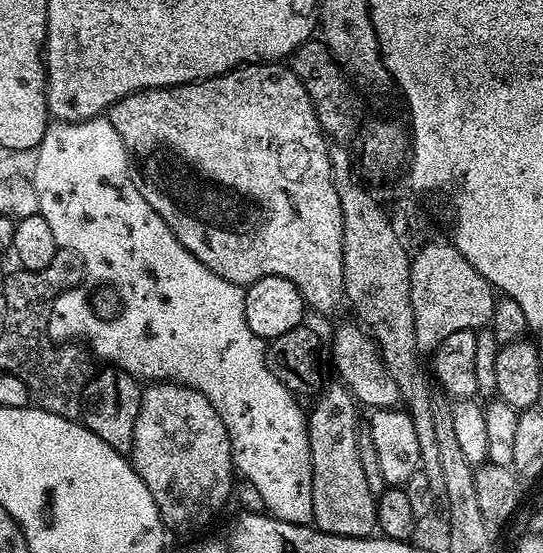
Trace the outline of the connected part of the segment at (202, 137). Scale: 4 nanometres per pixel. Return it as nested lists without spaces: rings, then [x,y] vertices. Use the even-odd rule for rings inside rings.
[[[246,63],[237,69],[231,69],[228,73],[222,73],[218,77],[207,77],[204,81],[196,81],[192,85],[169,85],[166,89],[142,89],[138,93],[129,93],[127,97],[122,97],[115,105],[111,105],[108,110],[108,119],[112,123],[112,127],[116,127],[116,131],[120,135],[120,139],[124,143],[126,152],[138,157],[142,161],[147,161],[152,168],[158,173],[163,173],[170,180],[170,189],[174,193],[179,193],[178,198],[174,198],[166,189],[157,189],[150,181],[144,179],[138,181],[138,190],[144,195],[144,199],[153,207],[160,215],[160,219],[164,219],[164,223],[169,229],[173,229],[178,242],[190,252],[196,260],[204,263],[204,267],[208,267],[216,275],[220,275],[224,279],[228,279],[232,283],[243,287],[249,287],[254,281],[259,281],[265,277],[283,277],[293,283],[300,291],[302,300],[306,302],[311,310],[315,309],[318,313],[330,313],[338,304],[343,304],[344,294],[342,285],[342,215],[340,207],[340,199],[337,198],[336,188],[334,188],[332,179],[329,177],[329,151],[327,149],[327,138],[324,136],[323,130],[318,124],[318,117],[314,114],[312,103],[308,99],[308,91],[304,91],[304,87],[300,83],[300,79],[296,79],[296,75],[285,64],[282,63]]]

